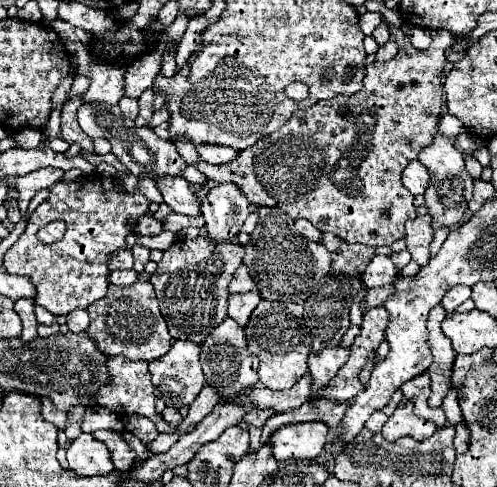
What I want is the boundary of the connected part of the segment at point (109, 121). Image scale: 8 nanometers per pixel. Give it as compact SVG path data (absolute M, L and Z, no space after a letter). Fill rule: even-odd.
M102 102L82 104L78 110L78 122L80 122L80 128L88 136L108 138L112 144L112 154L137 177L141 175L154 180L154 178L164 178L164 176L180 176L182 170L186 168L186 162L182 160L182 156L178 154L176 146L170 140L158 138L152 132L152 128L136 128L134 120L124 118L118 106L110 106Z

